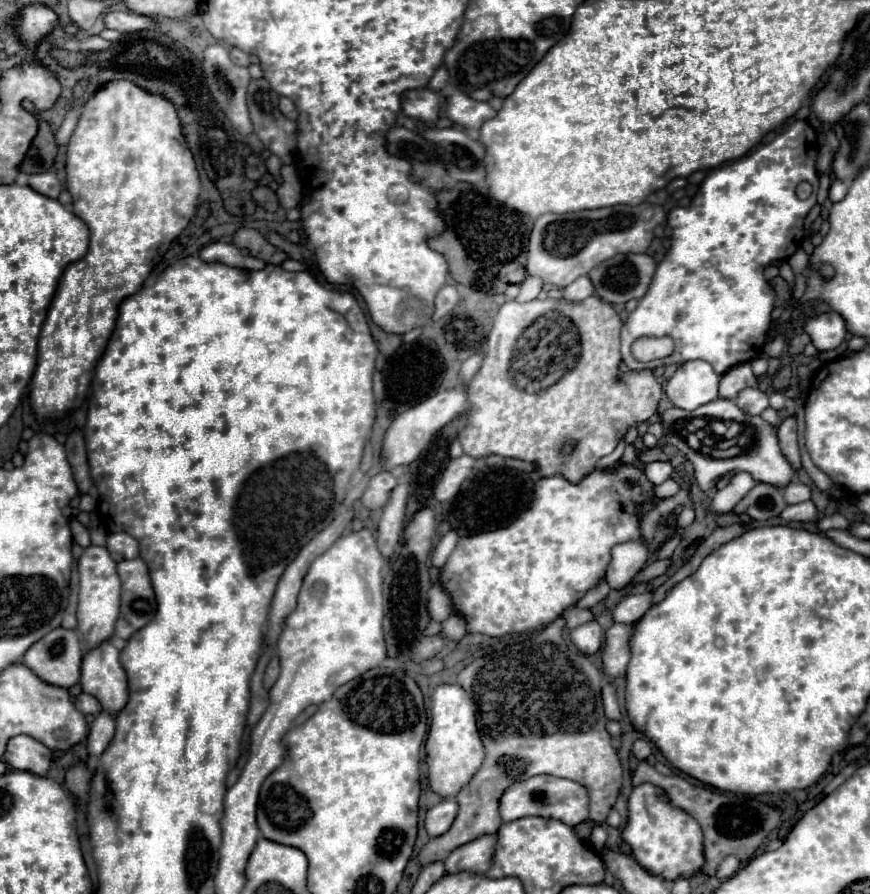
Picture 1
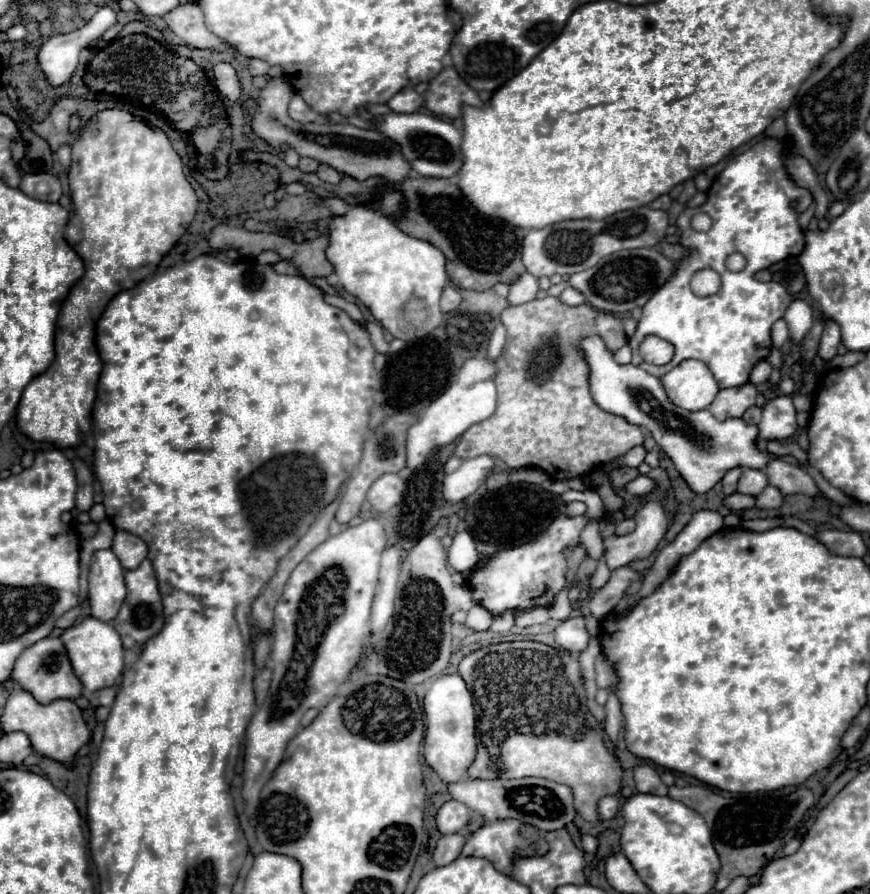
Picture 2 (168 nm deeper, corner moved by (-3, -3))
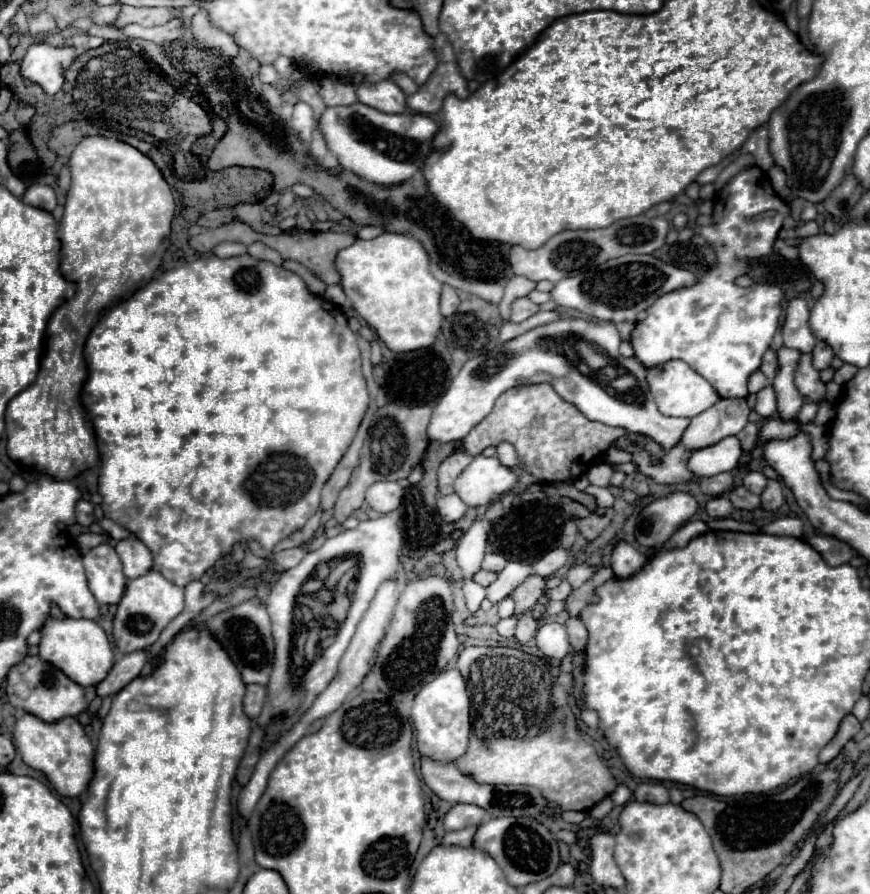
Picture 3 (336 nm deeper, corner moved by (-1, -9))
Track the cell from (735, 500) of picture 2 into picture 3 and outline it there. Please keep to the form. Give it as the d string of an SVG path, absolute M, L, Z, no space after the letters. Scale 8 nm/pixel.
M717 496L707 502L707 514L711 518L727 518L733 514L733 510L735 510L735 506L731 504L731 500L727 496Z

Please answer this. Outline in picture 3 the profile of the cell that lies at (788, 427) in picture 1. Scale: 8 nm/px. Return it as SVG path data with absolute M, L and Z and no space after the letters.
M771 478L767 482L763 494L761 494L761 508L777 510L783 502L785 502L785 498L783 498L783 484L781 484L781 480Z

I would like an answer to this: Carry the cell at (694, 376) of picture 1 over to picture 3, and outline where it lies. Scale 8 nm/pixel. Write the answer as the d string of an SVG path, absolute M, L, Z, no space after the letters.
M669 360L661 366L649 368L647 382L649 382L649 390L651 390L653 398L657 400L661 414L665 414L665 416L693 418L693 416L705 412L707 408L711 408L719 400L719 394L713 390L713 386L683 360Z

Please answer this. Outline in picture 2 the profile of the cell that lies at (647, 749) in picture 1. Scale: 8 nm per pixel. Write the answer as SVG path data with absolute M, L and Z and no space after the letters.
M641 764L635 768L635 784L637 784L637 792L649 792L657 796L667 794L667 786L661 782L659 772L653 770L649 764Z

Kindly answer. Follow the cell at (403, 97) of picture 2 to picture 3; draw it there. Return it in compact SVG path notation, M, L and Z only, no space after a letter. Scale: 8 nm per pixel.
M377 82L377 84L359 84L357 86L357 98L361 104L367 104L379 112L387 114L401 114L407 110L407 96L403 90L391 82Z

